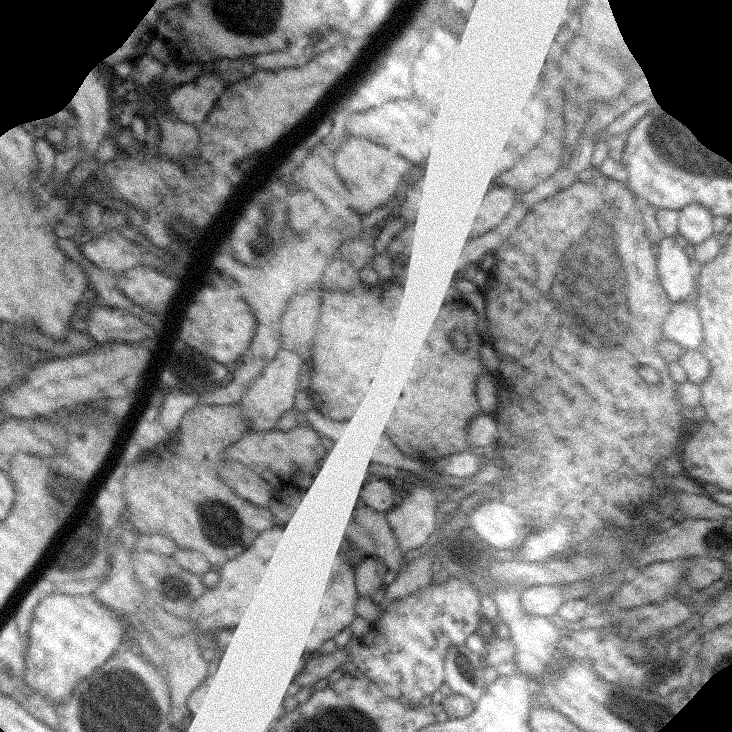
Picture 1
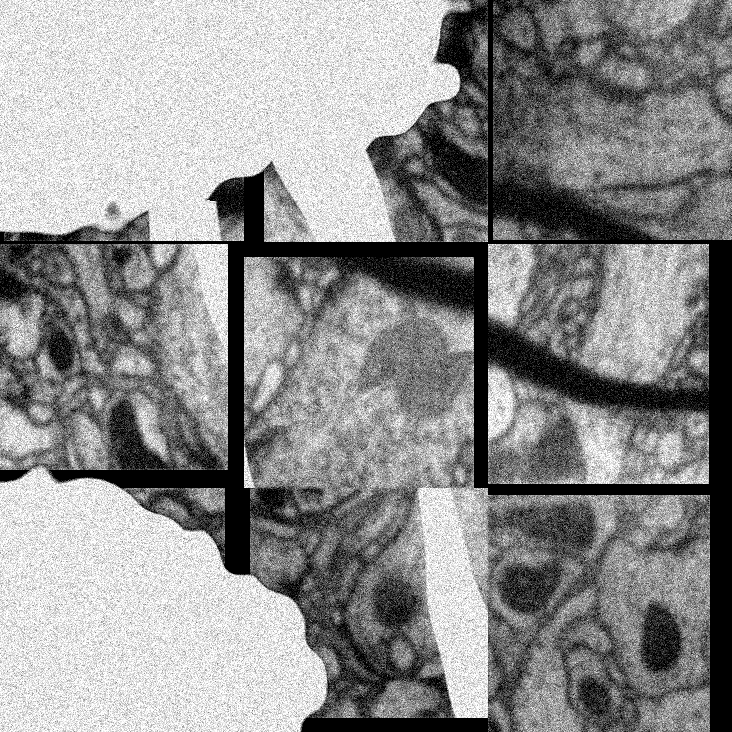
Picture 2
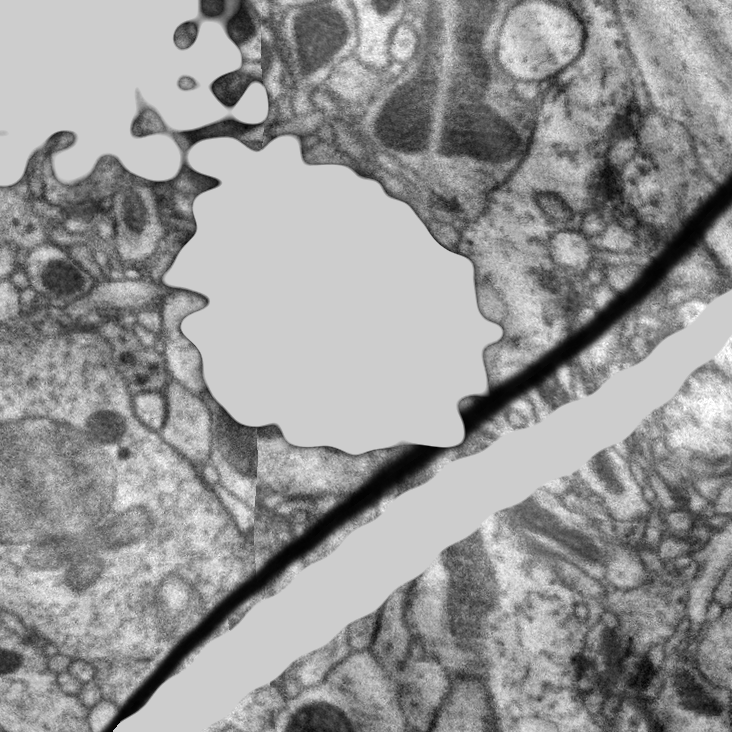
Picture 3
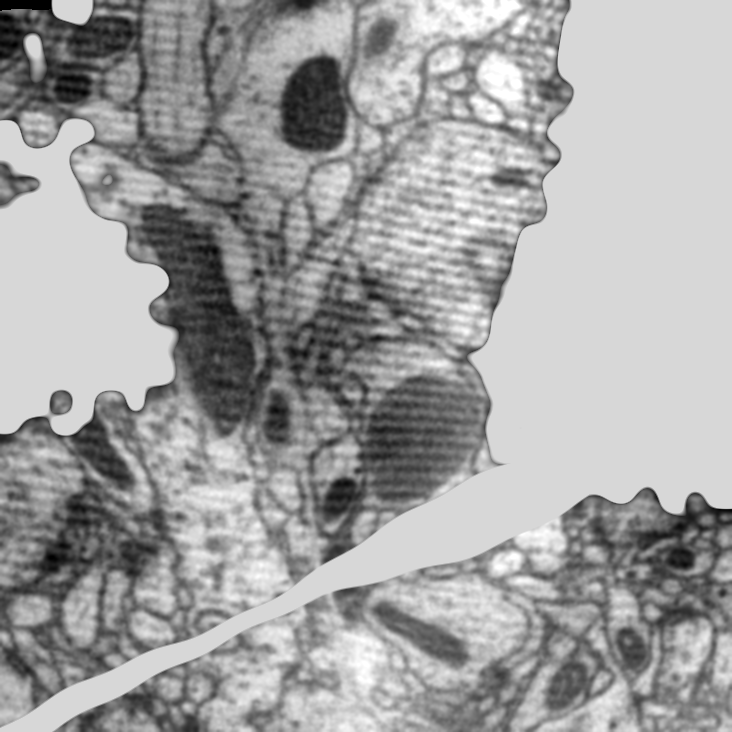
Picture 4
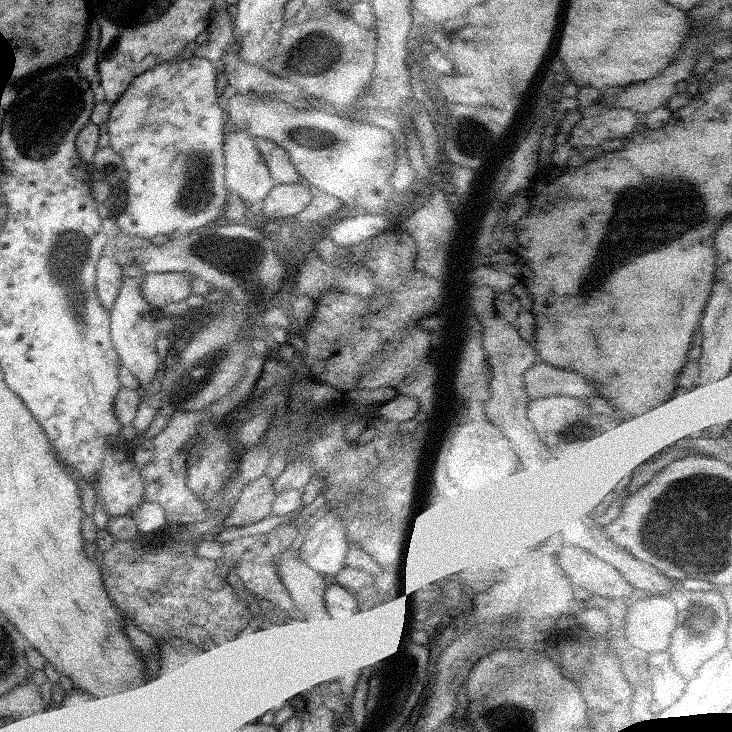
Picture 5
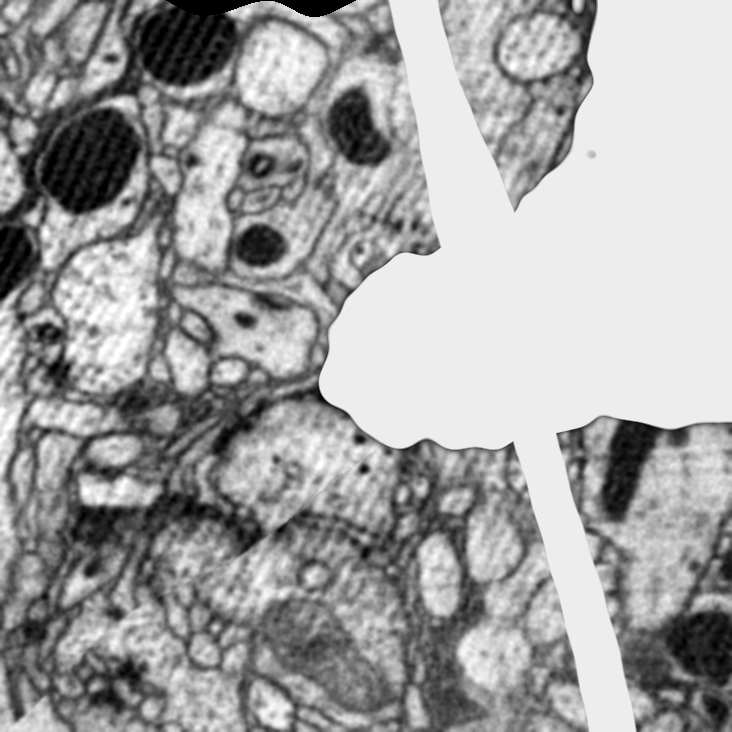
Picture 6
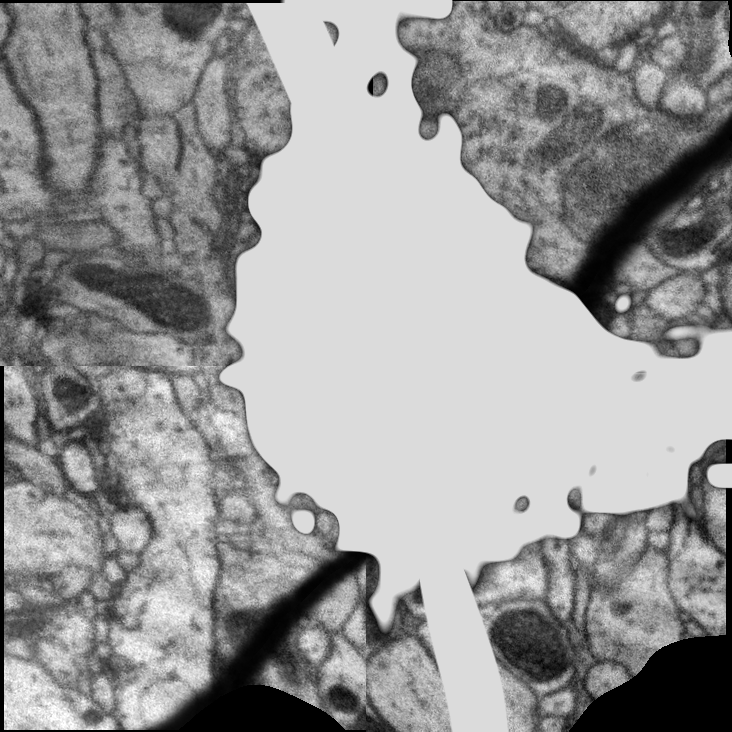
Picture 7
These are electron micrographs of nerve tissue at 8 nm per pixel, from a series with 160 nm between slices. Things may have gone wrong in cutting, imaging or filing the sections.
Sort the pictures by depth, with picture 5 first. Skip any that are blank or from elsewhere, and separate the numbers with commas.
5, 6, 1, 2, 7, 3, 4

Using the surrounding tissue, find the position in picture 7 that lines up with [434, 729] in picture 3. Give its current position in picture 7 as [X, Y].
[86, 50]

